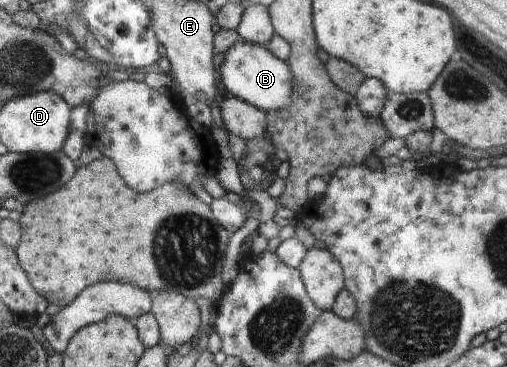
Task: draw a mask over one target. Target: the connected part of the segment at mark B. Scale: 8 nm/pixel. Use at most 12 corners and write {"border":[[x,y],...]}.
{"border":[[238,39],[224,53],[227,94],[266,112],[292,104],[291,66]]}

